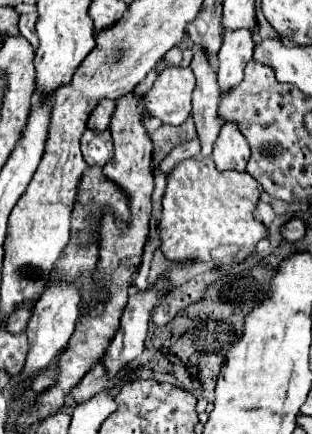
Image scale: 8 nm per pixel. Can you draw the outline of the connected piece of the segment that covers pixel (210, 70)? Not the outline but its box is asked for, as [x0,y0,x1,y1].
[190,47,224,157]

